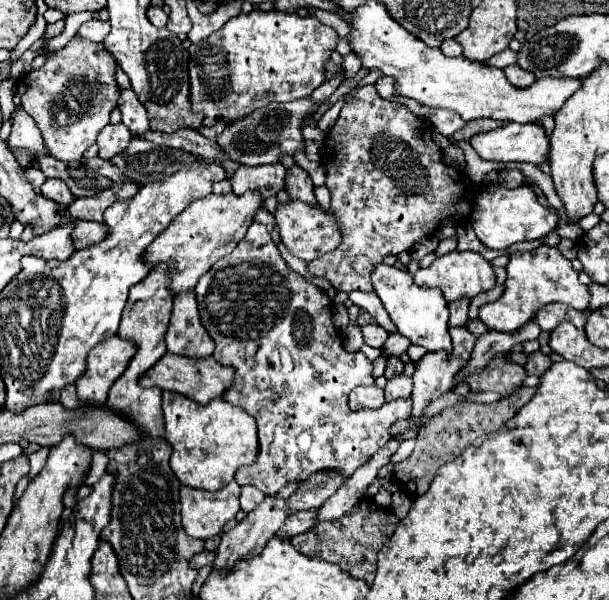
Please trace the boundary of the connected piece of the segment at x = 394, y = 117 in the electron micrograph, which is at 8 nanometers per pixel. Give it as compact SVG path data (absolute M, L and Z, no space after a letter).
M364 85L346 95L340 117L326 135L322 155L322 165L326 167L326 187L332 195L330 207L336 217L342 217L344 237L338 249L308 263L308 271L312 275L328 279L338 291L374 291L370 273L372 267L376 263L382 263L386 255L410 251L422 237L434 235L442 219L454 217L456 221L464 221L470 215L476 185L462 171L442 163L442 153L428 127L404 105L380 99L374 85Z

